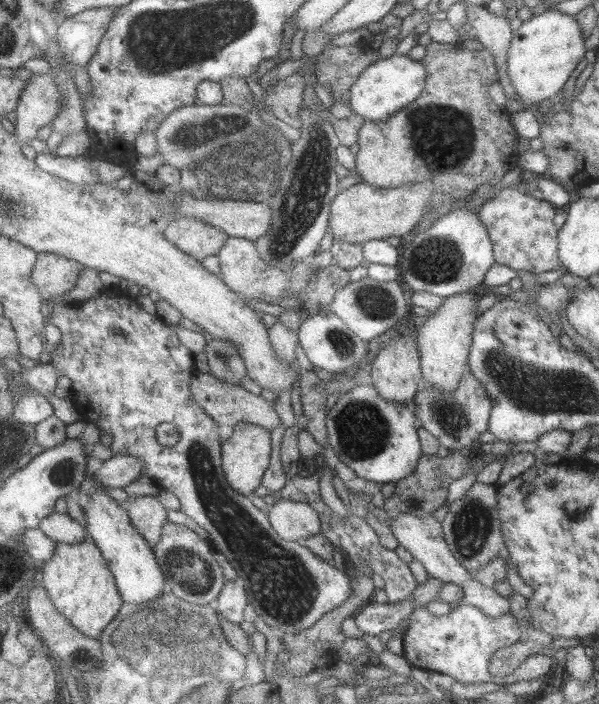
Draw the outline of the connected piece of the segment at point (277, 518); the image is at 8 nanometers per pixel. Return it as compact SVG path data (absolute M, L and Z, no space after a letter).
M282 497L268 507L267 513L284 540L305 545L307 537L322 533L320 512L311 503Z

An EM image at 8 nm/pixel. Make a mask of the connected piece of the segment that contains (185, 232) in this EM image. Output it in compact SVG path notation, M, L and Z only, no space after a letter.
M187 216L175 219L168 226L166 235L173 244L200 261L208 256L218 255L230 239L220 228Z

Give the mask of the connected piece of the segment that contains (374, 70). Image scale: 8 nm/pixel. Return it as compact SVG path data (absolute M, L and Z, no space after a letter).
M394 54L379 60L361 74L349 97L350 111L365 120L386 121L418 99L424 89L427 70L408 55Z

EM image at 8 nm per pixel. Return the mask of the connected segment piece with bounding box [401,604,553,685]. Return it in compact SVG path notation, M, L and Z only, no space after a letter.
M467 604L453 605L452 610L448 614L443 616L432 616L425 607L413 608L411 614L408 617L407 622L409 626L407 630L402 634L402 656L408 662L409 665L424 669L425 671L433 670L439 672L439 674L447 674L451 676L455 681L461 684L474 684L490 682L496 685L510 685L519 681L536 680L544 676L549 670L549 666L553 664L553 658L542 654L529 655L525 660L517 667L517 670L513 671L507 676L491 676L488 671L489 657L497 649L515 644L518 639L519 628L517 628L517 622L509 612L499 616L498 618L489 618L483 614L483 612L477 610L473 606Z

